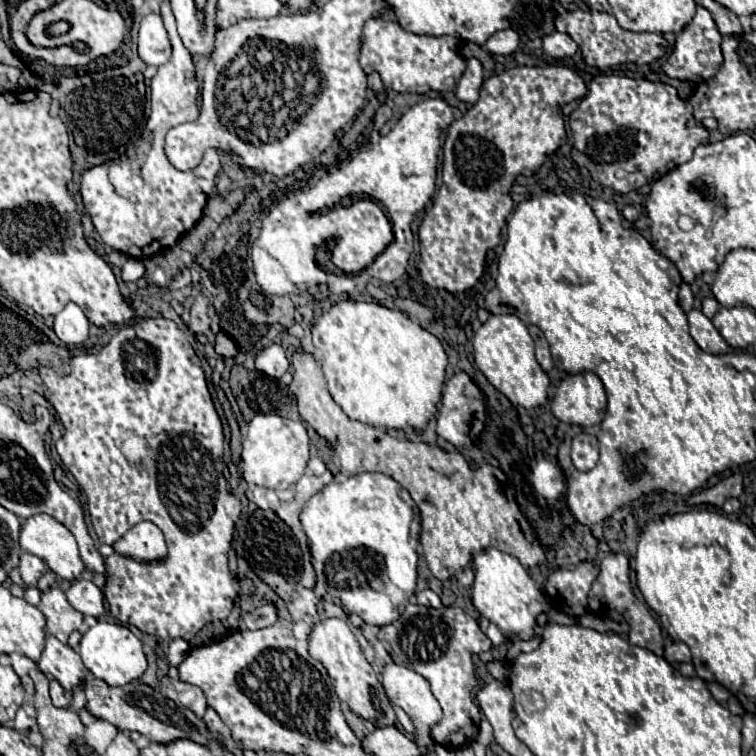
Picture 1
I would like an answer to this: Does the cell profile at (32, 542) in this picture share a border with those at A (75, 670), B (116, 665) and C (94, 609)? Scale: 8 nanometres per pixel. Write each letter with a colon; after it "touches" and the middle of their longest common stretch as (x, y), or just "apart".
A: apart
B: apart
C: touches (76, 578)

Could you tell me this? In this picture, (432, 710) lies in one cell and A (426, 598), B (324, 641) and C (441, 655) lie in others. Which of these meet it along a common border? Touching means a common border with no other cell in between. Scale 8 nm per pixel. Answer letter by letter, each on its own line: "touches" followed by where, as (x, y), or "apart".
A: apart
B: touches (384, 690)
C: touches (431, 692)

